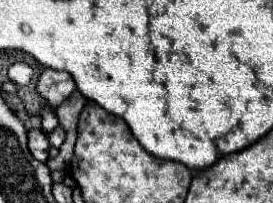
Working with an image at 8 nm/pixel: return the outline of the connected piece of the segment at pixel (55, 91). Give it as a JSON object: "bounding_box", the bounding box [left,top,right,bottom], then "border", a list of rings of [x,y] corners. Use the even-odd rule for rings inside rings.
{"bounding_box":[38,69,76,107],"border":[[[44,69],[40,79],[38,79],[38,95],[50,105],[50,107],[58,107],[60,103],[64,103],[70,93],[76,89],[74,79],[70,77],[70,73],[66,71],[54,71],[54,69]]]}

